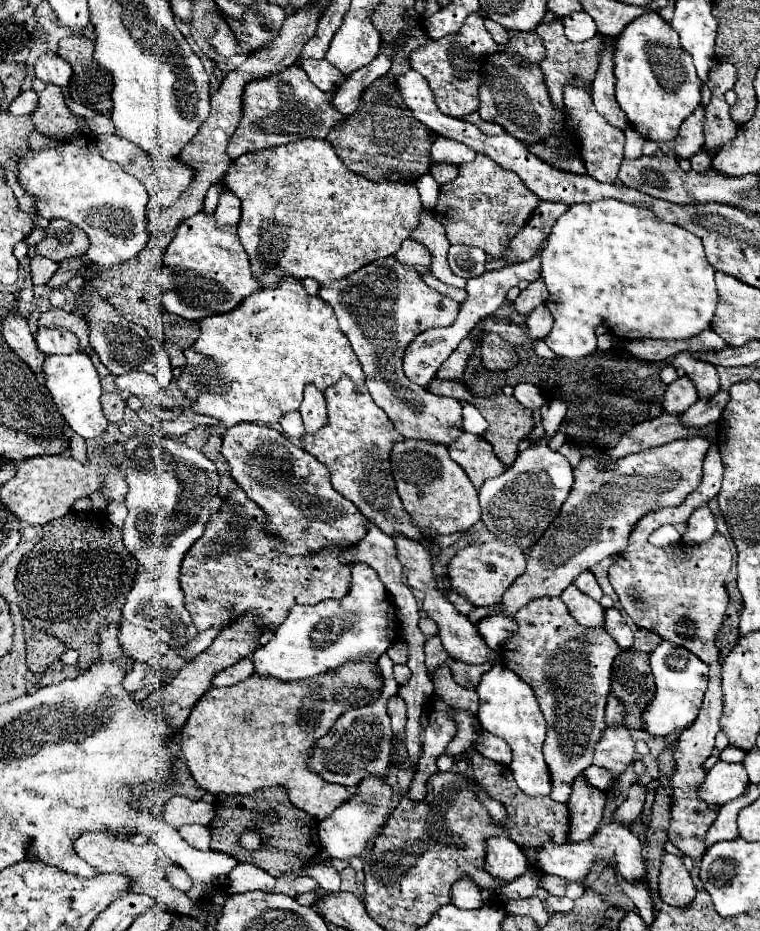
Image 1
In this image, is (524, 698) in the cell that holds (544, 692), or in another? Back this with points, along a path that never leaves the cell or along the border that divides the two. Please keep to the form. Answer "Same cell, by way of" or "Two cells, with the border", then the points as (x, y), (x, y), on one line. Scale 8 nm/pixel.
Two cells, with the border (500, 663), (506, 669), (511, 670), (514, 675), (517, 675), (520, 681), (529, 685), (530, 689), (533, 689), (535, 698), (546, 720), (544, 750)

